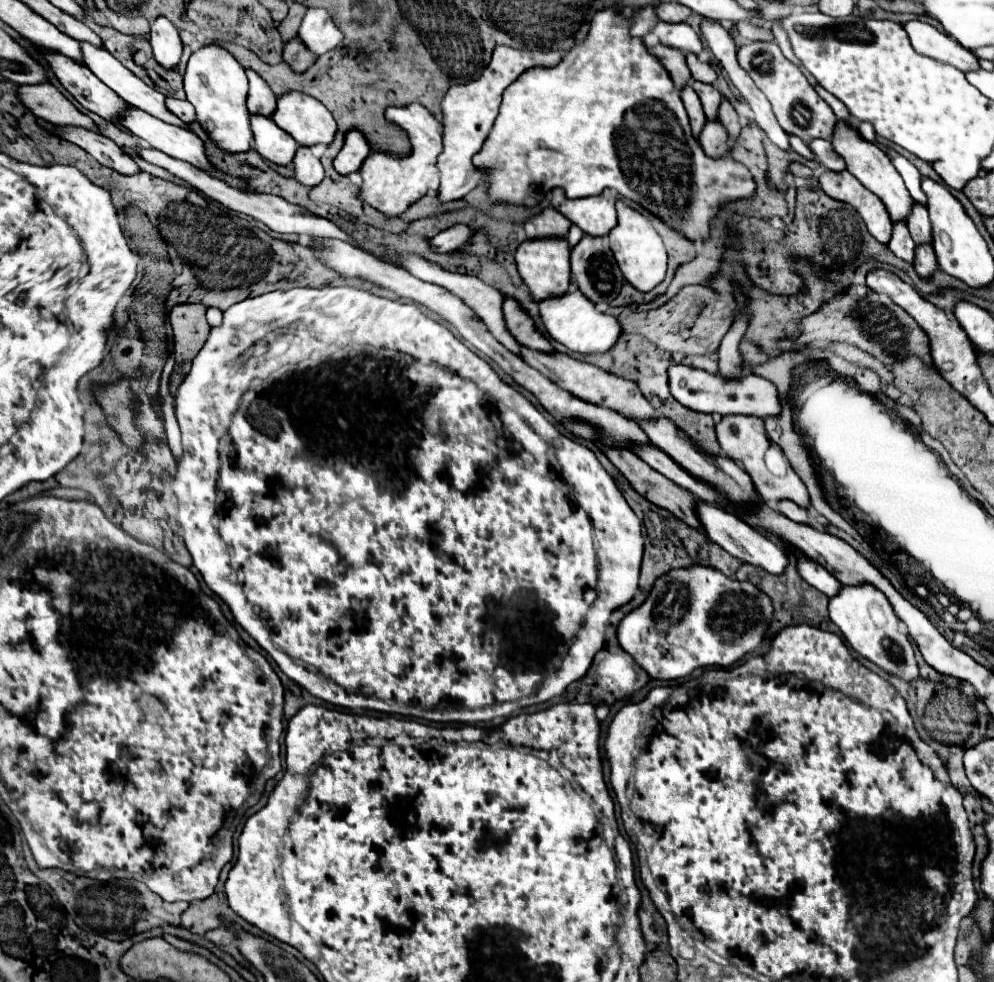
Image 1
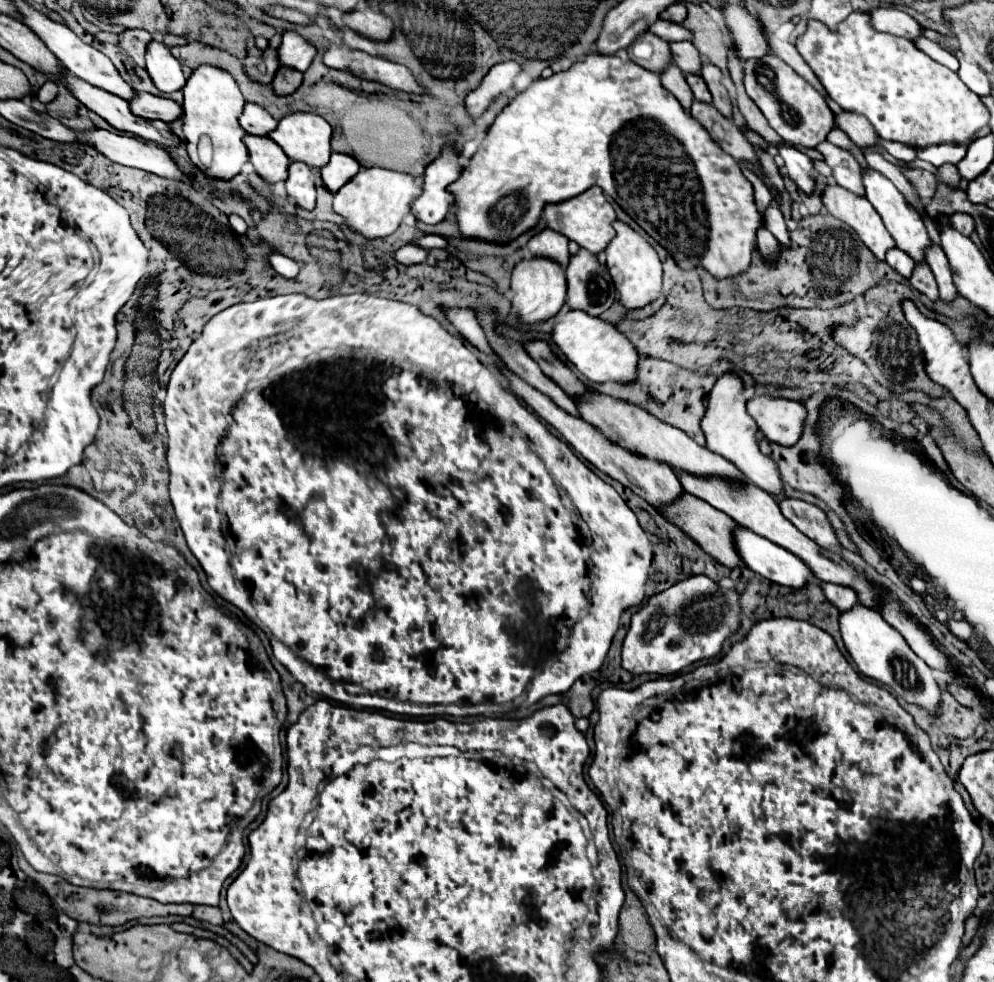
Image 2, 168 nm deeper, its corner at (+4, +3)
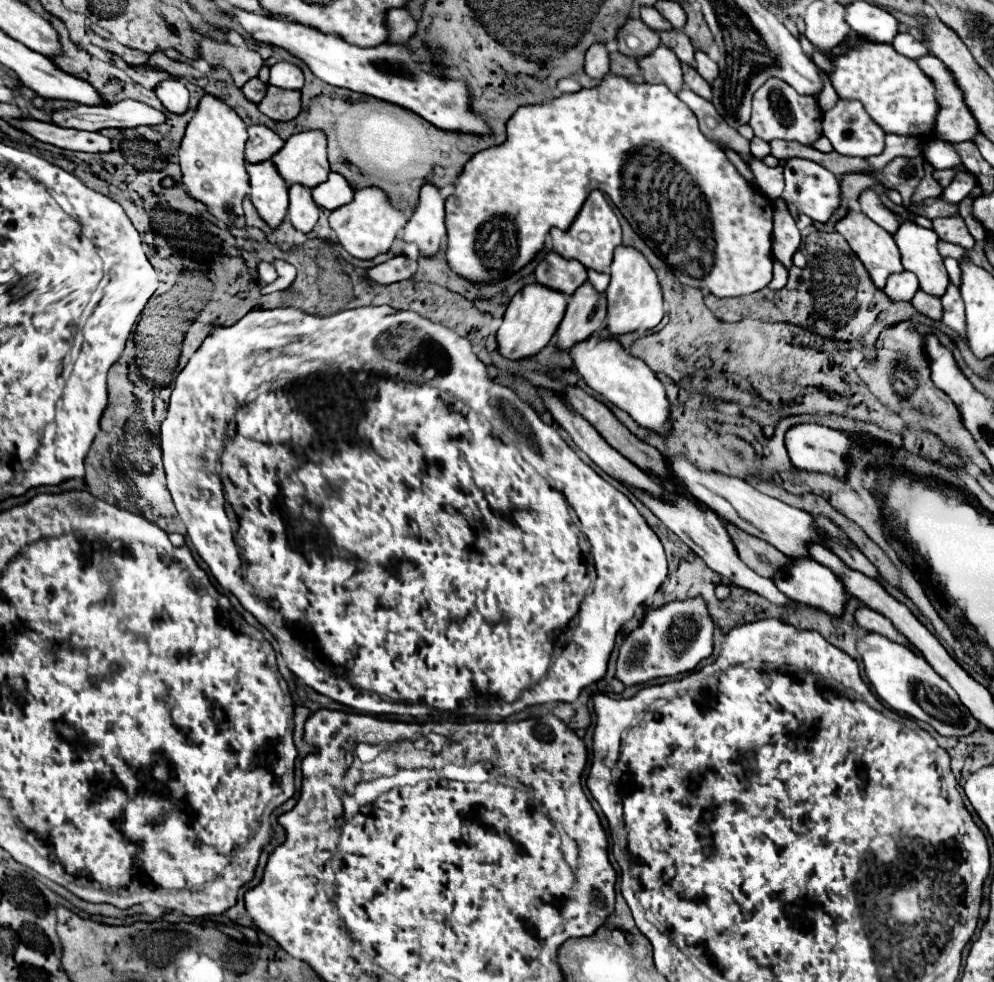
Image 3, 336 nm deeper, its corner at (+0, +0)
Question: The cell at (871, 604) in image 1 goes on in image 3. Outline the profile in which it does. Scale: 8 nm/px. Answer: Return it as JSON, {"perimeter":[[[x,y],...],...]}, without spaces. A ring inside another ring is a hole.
{"perimeter":[[[868,631],[862,635],[862,661],[866,669],[866,677],[870,679],[878,697],[898,713],[904,713],[916,721],[924,721],[932,725],[940,735],[946,737],[962,737],[972,733],[978,727],[978,721],[968,715],[968,709],[958,701],[954,689],[944,683],[942,677],[928,665],[928,661],[920,655],[912,655],[912,651],[900,643],[892,643],[892,639],[884,639],[884,635]]]}

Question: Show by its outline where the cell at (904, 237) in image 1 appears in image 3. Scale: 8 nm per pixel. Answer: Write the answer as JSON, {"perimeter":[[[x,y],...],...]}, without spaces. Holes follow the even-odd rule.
{"perimeter":[[[900,271],[896,275],[890,275],[888,283],[884,287],[886,295],[894,301],[910,301],[914,297],[916,289],[918,289],[916,275],[912,275],[910,271]]]}

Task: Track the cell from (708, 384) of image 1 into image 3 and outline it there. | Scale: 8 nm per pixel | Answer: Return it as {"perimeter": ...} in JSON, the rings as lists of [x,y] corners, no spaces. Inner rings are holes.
{"perimeter":[[[802,423],[794,425],[786,431],[784,437],[788,457],[792,459],[792,465],[798,469],[806,471],[818,471],[818,473],[832,473],[840,479],[846,475],[846,457],[848,457],[848,447],[850,447],[850,437],[842,431],[818,425],[818,423]]]}

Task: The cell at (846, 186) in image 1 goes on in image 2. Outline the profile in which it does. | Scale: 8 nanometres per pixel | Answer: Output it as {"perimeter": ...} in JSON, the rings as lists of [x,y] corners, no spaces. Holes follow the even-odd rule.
{"perimeter":[[[828,186],[822,202],[834,218],[848,224],[858,234],[878,260],[884,260],[886,252],[894,248],[892,236],[888,236],[888,230],[880,224],[880,216],[876,216],[876,210],[868,200],[852,196],[852,192],[846,192],[844,188]]]}

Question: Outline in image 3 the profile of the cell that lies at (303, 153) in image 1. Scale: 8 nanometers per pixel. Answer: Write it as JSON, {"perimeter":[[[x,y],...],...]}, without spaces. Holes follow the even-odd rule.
{"perimeter":[[[292,185],[290,187],[290,207],[288,207],[288,219],[292,221],[292,225],[298,231],[308,233],[316,225],[318,213],[320,211],[316,203],[312,203],[312,191],[308,187]]]}

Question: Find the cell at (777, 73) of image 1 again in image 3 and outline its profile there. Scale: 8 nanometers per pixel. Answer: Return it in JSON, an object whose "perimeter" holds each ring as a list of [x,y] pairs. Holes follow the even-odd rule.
{"perimeter":[[[768,79],[754,93],[750,125],[754,129],[754,135],[764,141],[784,139],[798,141],[802,145],[812,145],[816,139],[822,137],[822,111],[818,109],[818,101],[812,99],[812,95],[800,95],[782,79]]]}

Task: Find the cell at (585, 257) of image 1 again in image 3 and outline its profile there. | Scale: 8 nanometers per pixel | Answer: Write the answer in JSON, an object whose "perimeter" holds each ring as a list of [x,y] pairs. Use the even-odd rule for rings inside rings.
{"perimeter":[[[584,281],[580,291],[568,297],[568,309],[556,333],[558,347],[568,351],[574,343],[588,339],[588,335],[602,329],[606,321],[606,309],[606,293],[598,293],[590,281]]]}

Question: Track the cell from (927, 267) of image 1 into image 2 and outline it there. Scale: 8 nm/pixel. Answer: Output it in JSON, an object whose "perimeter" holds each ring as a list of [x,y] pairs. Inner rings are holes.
{"perimeter":[[[924,264],[924,268],[914,268],[914,274],[912,274],[912,278],[910,278],[910,284],[912,284],[918,292],[926,294],[932,302],[938,300],[936,278],[934,278],[932,270],[928,268],[928,264]]]}

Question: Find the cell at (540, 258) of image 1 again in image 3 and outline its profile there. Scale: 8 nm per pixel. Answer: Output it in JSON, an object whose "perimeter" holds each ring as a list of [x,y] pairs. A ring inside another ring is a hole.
{"perimeter":[[[530,283],[522,287],[512,297],[504,313],[504,321],[496,333],[500,353],[508,359],[522,359],[538,353],[556,333],[556,327],[560,325],[560,319],[566,311],[566,299],[568,295],[560,295],[558,291],[552,291],[552,287],[544,287],[540,283]]]}

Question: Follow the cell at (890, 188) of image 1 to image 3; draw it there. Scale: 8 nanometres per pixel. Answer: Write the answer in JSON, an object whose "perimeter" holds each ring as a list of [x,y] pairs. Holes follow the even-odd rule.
{"perimeter":[[[914,221],[900,223],[894,241],[902,253],[902,265],[906,271],[916,273],[920,289],[942,297],[948,287],[948,273],[944,259],[938,253],[938,235]]]}

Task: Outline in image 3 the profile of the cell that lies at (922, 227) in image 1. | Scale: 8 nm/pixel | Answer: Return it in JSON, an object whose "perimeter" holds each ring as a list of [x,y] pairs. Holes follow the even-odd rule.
{"perimeter":[[[948,285],[946,295],[942,297],[942,307],[944,307],[944,315],[942,321],[954,329],[956,333],[960,333],[962,337],[966,337],[966,321],[964,321],[964,303],[960,299],[960,289],[956,285]]]}

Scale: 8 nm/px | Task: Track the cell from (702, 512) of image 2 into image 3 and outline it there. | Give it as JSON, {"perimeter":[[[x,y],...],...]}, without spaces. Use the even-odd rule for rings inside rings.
{"perimeter":[[[724,523],[728,527],[728,535],[732,535],[732,543],[740,555],[740,559],[758,575],[772,577],[778,569],[782,569],[788,559],[784,553],[776,551],[770,543],[764,543],[764,539],[756,539],[754,535],[748,535],[746,531],[740,531],[736,525]]]}

